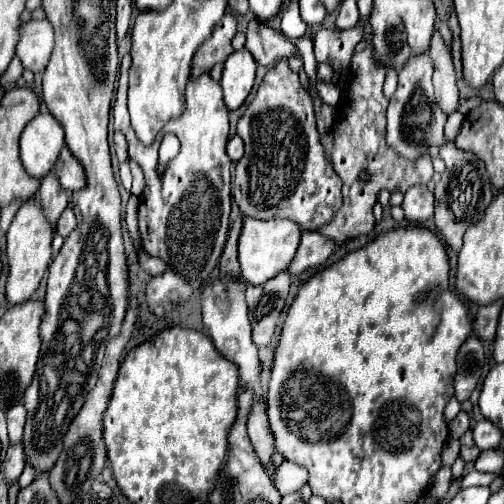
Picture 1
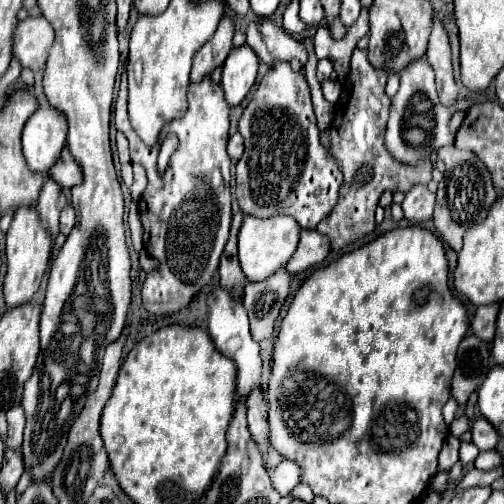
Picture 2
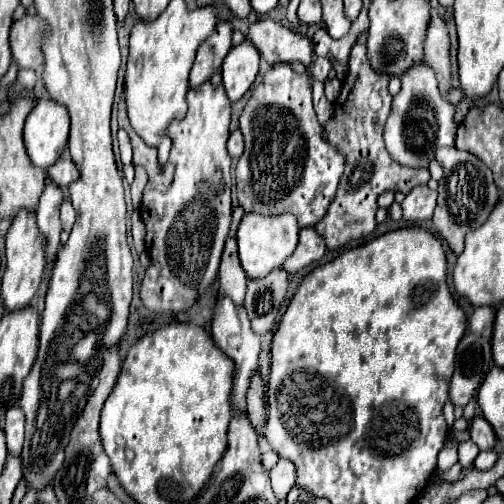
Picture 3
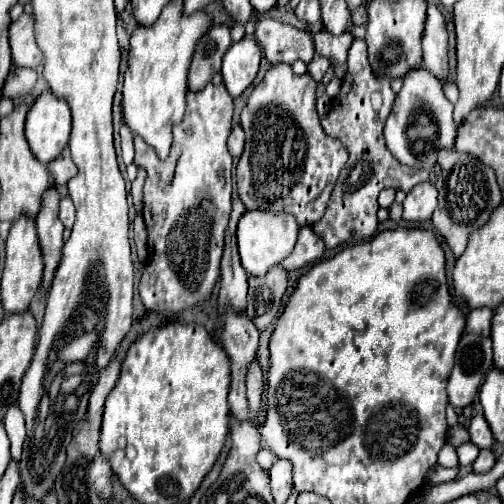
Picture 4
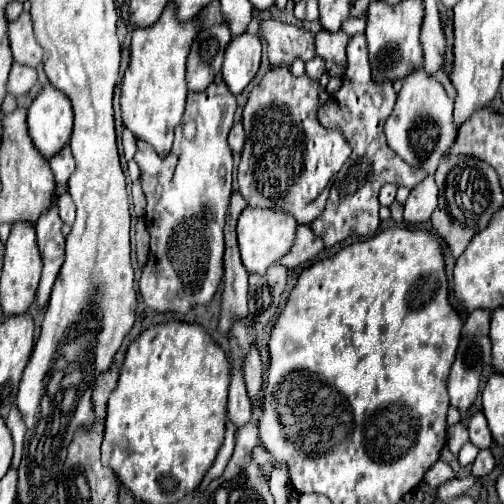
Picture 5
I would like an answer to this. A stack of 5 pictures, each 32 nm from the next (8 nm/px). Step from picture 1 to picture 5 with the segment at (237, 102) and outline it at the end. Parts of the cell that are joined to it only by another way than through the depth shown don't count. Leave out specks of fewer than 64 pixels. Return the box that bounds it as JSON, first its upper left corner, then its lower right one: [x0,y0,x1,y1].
[222,32,262,96]

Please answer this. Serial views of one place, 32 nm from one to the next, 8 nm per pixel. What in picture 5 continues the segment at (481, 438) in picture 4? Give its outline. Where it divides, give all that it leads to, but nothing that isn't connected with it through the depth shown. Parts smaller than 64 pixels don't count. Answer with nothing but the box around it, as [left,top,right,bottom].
[468,412,492,448]

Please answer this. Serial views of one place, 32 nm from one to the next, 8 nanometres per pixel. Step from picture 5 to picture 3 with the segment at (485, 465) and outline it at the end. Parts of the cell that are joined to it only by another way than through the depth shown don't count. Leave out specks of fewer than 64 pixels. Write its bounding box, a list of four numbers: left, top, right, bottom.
[474,450,498,470]

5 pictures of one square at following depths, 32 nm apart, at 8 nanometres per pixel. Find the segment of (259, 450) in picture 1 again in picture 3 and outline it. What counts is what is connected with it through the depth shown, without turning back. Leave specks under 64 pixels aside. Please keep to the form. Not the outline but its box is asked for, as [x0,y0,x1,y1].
[246,376,266,438]

